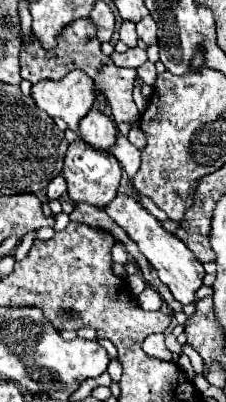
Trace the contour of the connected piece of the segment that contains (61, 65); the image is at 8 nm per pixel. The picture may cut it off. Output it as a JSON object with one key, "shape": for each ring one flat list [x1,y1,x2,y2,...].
{"shape":[[89,17,69,23,57,35,57,45,53,49,43,49,39,39,33,35,29,41,25,41,23,33,21,33,21,77,23,79,27,79,31,83,37,83,41,79,63,79,73,69,81,69,87,75,91,75,91,79,95,81,95,87,107,97,107,101,111,105,111,115,117,125,123,121,129,121,129,123,137,121,139,111,137,111,137,107,133,103,133,95,131,95,137,71,115,67,115,63,107,55,103,55,101,43,97,39,97,27]]}

